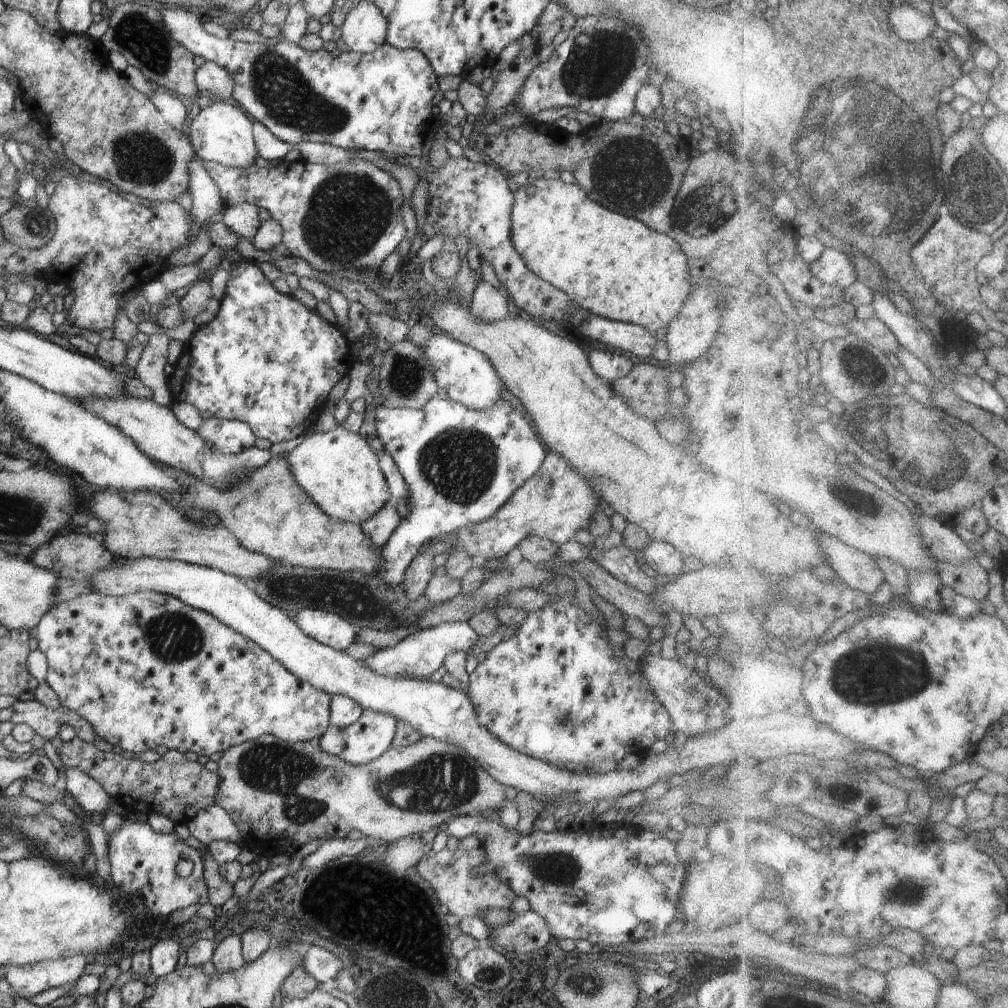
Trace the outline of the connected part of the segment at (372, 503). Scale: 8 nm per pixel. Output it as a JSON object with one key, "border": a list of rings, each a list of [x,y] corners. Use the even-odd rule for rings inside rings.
{"border":[[[338,425],[332,432],[307,434],[301,444],[292,452],[284,455],[290,472],[300,484],[300,488],[328,515],[336,520],[362,524],[384,508],[384,504],[393,501],[388,483],[380,468],[376,451],[360,433],[350,432]]]}

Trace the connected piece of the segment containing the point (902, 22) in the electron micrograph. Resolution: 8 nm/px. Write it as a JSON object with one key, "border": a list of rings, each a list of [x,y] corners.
{"border":[[[906,3],[893,9],[891,23],[898,36],[910,42],[922,42],[938,28],[934,15],[930,16],[917,6]]]}

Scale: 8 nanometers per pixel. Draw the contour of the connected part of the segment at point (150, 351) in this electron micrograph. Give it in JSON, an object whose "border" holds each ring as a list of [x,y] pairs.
{"border":[[[152,334],[148,339],[148,346],[144,348],[138,364],[134,367],[135,376],[153,390],[152,400],[163,406],[173,403],[171,392],[167,386],[168,378],[164,374],[164,366],[168,362],[168,334]]]}

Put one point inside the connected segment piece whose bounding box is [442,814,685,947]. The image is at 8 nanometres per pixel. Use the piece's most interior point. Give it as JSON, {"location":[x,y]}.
{"location":[608,886]}

